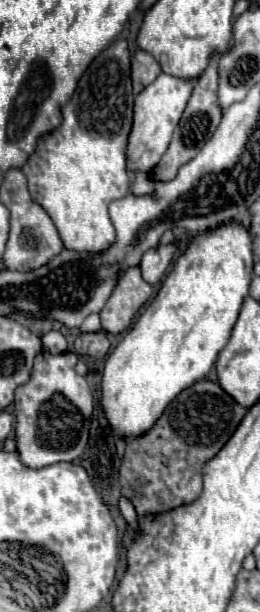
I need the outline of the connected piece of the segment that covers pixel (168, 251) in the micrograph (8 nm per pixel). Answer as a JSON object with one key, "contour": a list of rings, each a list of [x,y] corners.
{"contour":[[[168,244],[168,246],[158,246],[154,250],[148,250],[144,256],[142,256],[142,262],[140,262],[140,272],[142,272],[142,278],[152,284],[152,286],[158,286],[162,276],[166,274],[170,262],[172,262],[172,256],[174,256],[174,250],[176,246],[174,244]]]}

